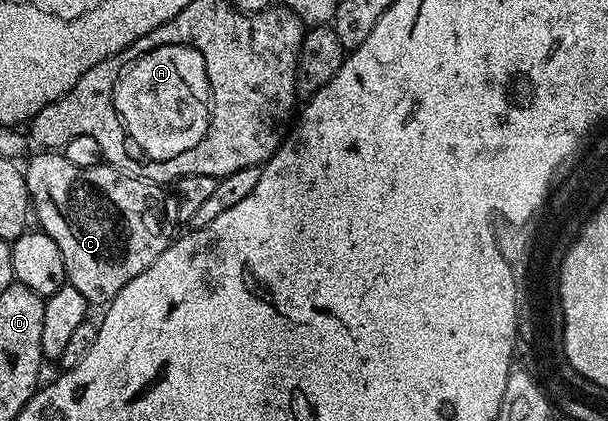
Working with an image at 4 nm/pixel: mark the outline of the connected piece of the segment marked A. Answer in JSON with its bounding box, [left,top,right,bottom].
[111,42,216,180]

